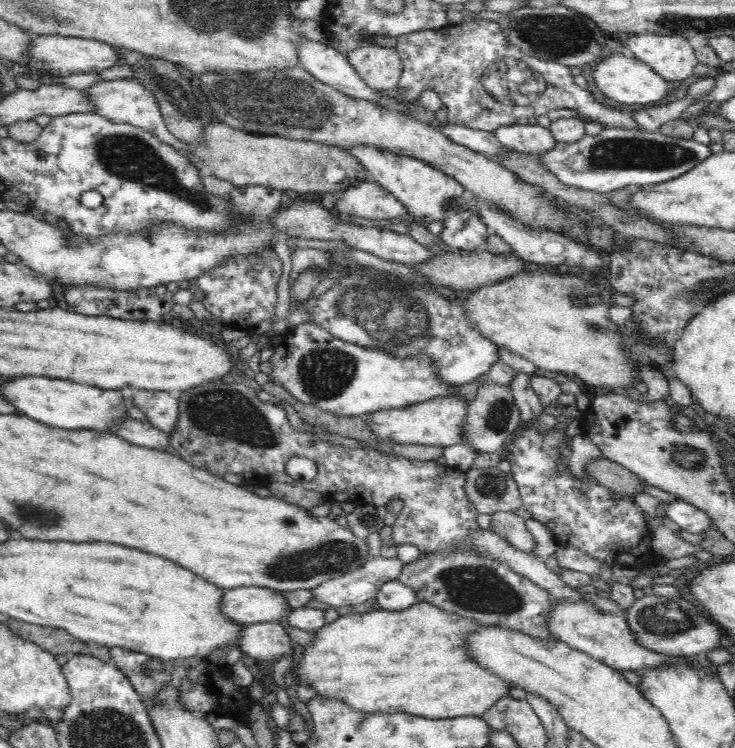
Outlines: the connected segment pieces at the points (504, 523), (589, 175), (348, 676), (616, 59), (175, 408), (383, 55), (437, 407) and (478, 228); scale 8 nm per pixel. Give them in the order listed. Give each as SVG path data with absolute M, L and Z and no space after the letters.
M494 512L491 515L490 529L508 541L513 548L532 554L536 541L526 527L524 518L514 512Z
M606 127L596 136L584 136L578 142L558 142L554 150L537 156L542 169L556 175L565 186L605 194L632 186L647 187L690 172L712 155L708 144L693 139L665 136L659 131L638 131Z
M418 602L400 612L374 610L365 614L351 613L314 631L314 642L294 668L296 685L314 687L324 698L341 700L354 710L366 714L405 712L422 718L449 719L477 716L488 710L499 698L509 696L510 685L476 664L468 655L468 636L482 625L476 621L448 613L428 602Z
M629 52L613 54L601 60L595 66L594 80L608 98L624 104L654 104L666 97L668 92L668 81L654 72L650 65L638 60Z
M182 390L135 392L133 402L146 415L152 426L159 428L169 437L177 427L179 420L179 405Z
M377 44L362 45L347 54L356 73L370 88L393 93L403 71L403 62L396 49Z
M437 396L420 404L403 408L385 409L365 416L368 427L378 437L392 443L423 444L428 446L452 446L463 442L464 420L467 416L468 402L460 397Z
M454 212L450 217L447 216L444 224L440 238L448 248L476 251L485 244L489 235L489 228L480 217L470 212Z

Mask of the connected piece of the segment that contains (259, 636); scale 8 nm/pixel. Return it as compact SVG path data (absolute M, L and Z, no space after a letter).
M258 622L242 627L239 650L249 658L274 662L285 654L293 657L294 642L279 622Z

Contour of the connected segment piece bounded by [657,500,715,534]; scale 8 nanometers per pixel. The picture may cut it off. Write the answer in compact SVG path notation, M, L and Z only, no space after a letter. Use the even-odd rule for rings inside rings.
M660 501L657 507L662 508L665 516L676 522L681 529L687 530L692 534L701 534L709 526L715 526L708 513L686 501Z

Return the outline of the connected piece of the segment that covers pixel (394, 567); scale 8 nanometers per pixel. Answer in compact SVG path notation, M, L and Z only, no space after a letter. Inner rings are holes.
M379 555L368 559L354 572L344 573L344 576L331 578L315 586L311 593L315 600L330 607L356 607L370 598L376 598L378 589L384 583L398 579L405 566L398 557L385 558Z

